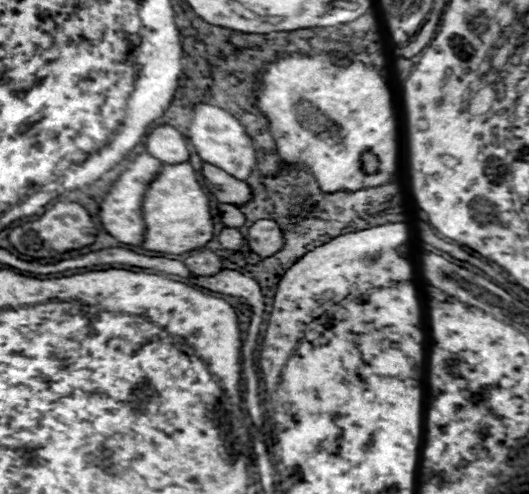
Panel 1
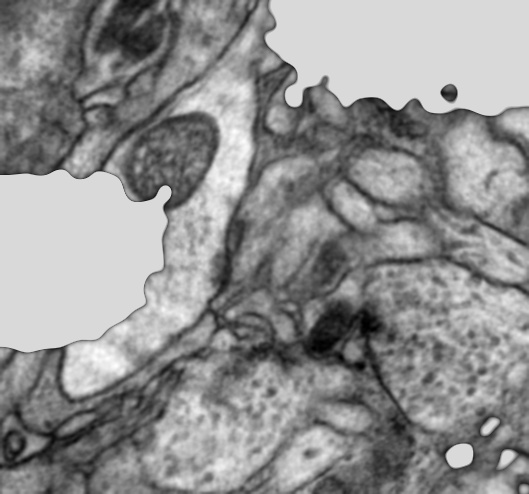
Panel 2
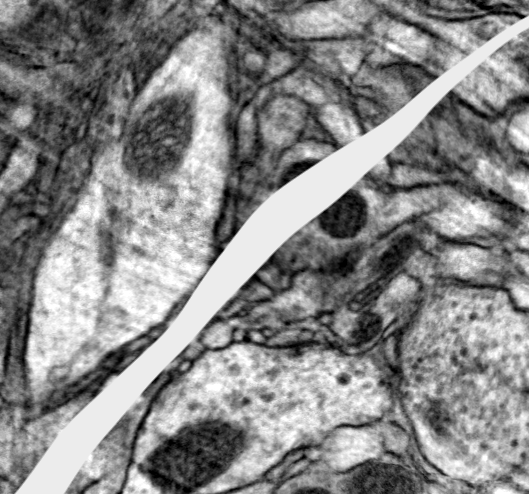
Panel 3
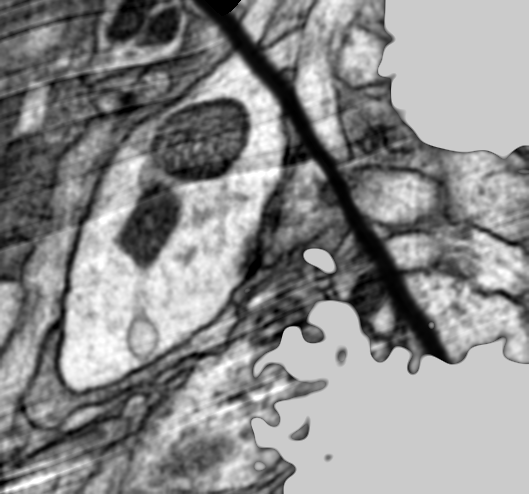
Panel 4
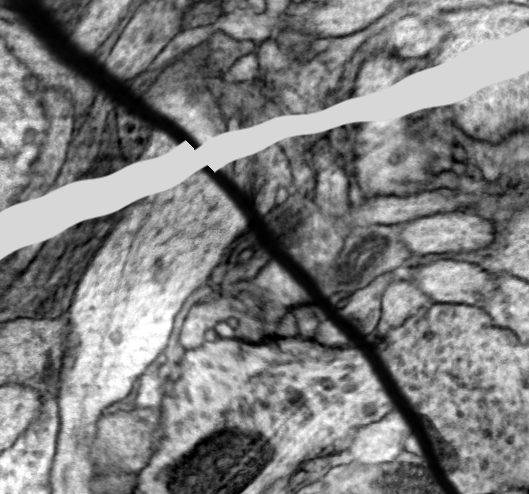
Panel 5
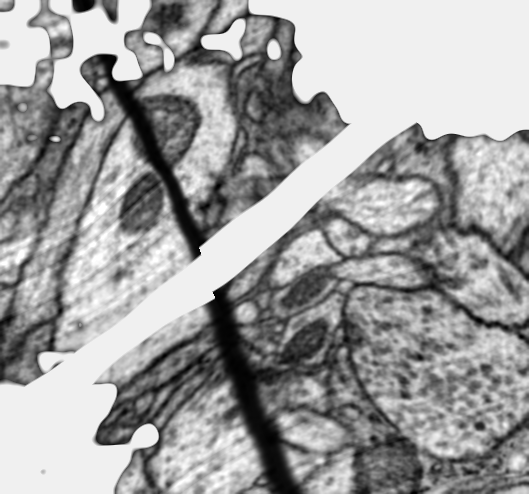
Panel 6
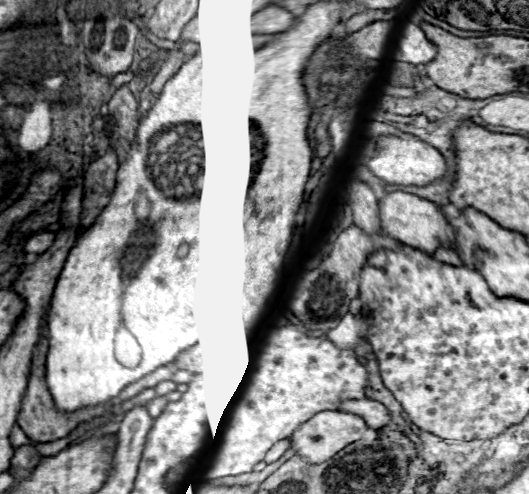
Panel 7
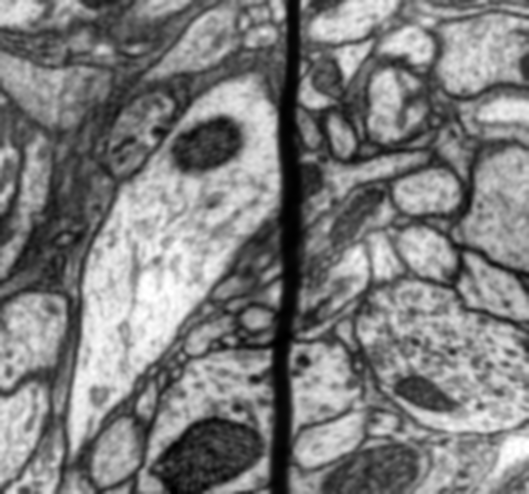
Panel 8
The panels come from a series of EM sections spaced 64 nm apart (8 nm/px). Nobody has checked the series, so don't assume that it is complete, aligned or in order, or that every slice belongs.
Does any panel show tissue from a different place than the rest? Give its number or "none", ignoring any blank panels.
1

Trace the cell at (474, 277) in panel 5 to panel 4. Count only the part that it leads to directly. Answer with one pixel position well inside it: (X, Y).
(401, 253)

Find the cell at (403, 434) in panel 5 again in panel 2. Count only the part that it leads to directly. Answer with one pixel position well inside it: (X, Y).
(309, 452)

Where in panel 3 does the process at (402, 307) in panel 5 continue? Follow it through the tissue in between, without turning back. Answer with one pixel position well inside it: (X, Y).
(422, 265)

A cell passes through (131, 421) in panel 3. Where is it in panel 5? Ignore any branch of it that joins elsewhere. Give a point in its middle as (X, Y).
(150, 387)

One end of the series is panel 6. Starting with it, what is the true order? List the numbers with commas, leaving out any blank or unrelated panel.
6, 2, 4, 7, 3, 8, 5

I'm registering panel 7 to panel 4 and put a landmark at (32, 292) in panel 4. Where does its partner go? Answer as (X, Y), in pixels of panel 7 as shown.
(19, 301)

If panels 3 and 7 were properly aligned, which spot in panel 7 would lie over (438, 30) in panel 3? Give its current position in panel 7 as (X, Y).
(446, 43)

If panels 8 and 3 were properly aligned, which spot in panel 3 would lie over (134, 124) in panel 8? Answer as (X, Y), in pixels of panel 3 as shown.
(105, 114)

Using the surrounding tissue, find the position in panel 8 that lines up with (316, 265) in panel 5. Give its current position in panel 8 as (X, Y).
(321, 215)

